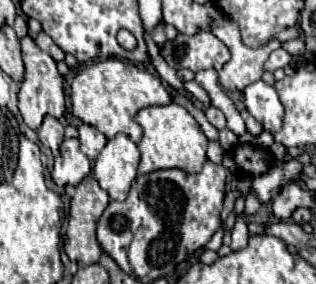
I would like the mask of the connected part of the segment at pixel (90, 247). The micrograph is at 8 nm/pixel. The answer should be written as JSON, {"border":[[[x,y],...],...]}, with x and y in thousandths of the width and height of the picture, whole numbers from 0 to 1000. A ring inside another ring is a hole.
{"border":[[[278,613],[247,655],[241,655],[241,683],[234,697],[222,704],[222,761],[215,761],[215,803],[209,803],[209,894],[228,923],[247,923],[259,937],[278,937],[278,930],[297,930],[310,923],[316,894],[323,894],[323,873],[304,845],[304,782],[310,768],[323,761],[329,732],[342,725],[348,711],[348,690],[310,655],[304,627],[291,613]]]}

